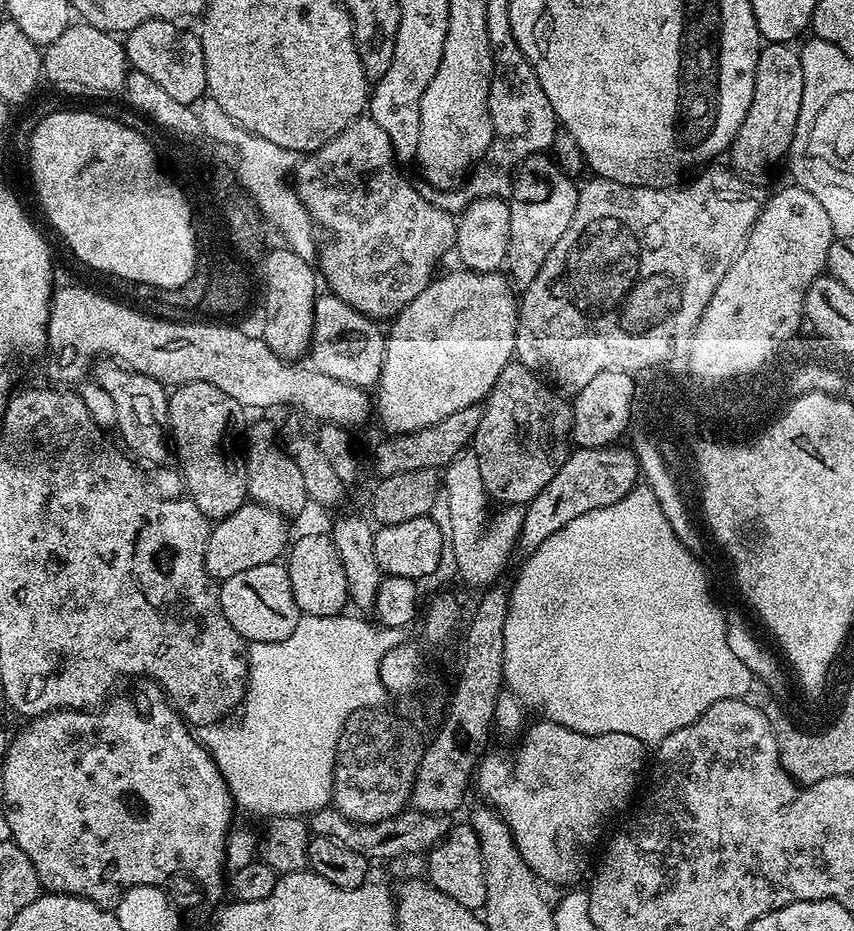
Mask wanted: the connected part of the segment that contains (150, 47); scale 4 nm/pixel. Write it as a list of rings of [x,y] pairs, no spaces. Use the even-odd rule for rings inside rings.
[[[170,20],[142,22],[142,26],[134,26],[134,30],[126,33],[122,43],[128,63],[135,71],[158,82],[170,98],[192,106],[208,91],[204,47],[200,45],[199,35],[195,31],[180,33],[176,28],[179,27]]]

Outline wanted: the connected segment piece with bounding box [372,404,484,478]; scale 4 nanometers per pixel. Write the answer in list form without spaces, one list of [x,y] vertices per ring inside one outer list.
[[[480,404],[466,406],[466,410],[454,410],[454,414],[442,418],[442,422],[426,426],[417,432],[407,432],[405,436],[384,438],[372,452],[372,464],[376,467],[377,477],[393,476],[410,470],[431,468],[443,470],[454,458],[465,451],[475,441],[478,422],[482,422],[483,407]]]

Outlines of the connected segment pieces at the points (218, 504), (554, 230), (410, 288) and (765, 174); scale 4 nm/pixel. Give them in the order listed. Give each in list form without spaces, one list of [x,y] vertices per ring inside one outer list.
[[[190,382],[171,389],[168,398],[168,427],[174,452],[180,455],[179,471],[189,496],[209,521],[215,522],[236,513],[248,500],[247,470],[245,457],[236,449],[236,439],[241,439],[240,419],[246,416],[245,409],[239,402],[230,398],[230,394],[222,394],[218,386],[210,382]]]
[[[567,176],[560,178],[520,178],[512,181],[509,195],[510,242],[506,270],[511,281],[520,288],[528,287],[545,264],[550,250],[557,244],[574,216],[577,206],[577,183]]]
[[[365,114],[356,120],[346,130],[342,130],[333,140],[326,142],[318,149],[317,152],[309,152],[297,163],[294,169],[294,187],[298,198],[306,206],[306,210],[310,213],[313,221],[321,229],[324,228],[332,237],[328,241],[323,241],[322,247],[318,252],[318,272],[328,283],[327,291],[331,295],[342,298],[342,302],[346,302],[350,306],[354,306],[354,310],[358,310],[364,316],[371,316],[377,322],[388,322],[396,317],[406,306],[410,306],[410,302],[414,302],[414,298],[418,298],[418,294],[422,294],[422,290],[426,290],[426,286],[431,284],[437,275],[436,263],[439,262],[440,256],[444,256],[447,252],[453,251],[456,242],[456,220],[444,208],[439,208],[436,204],[431,204],[406,177],[400,173],[400,168],[396,165],[398,161],[397,153],[392,151],[392,143],[386,134],[386,130],[382,130],[382,126],[378,126],[378,122],[374,122],[371,115]]]
[[[765,43],[760,50],[758,70],[754,78],[754,98],[732,147],[726,153],[730,171],[750,186],[757,186],[772,176],[776,163],[792,150],[792,139],[805,111],[802,106],[802,62],[799,51],[791,43]]]

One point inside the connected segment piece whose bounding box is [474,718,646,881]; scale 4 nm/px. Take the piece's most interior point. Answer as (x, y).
(560, 783)

